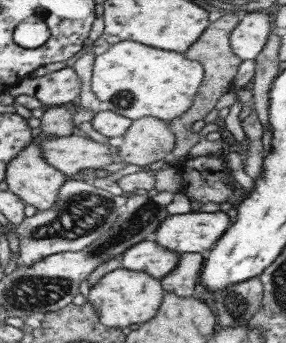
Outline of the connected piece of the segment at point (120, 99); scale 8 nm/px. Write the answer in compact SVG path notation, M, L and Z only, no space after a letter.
M121 40L121 42L109 44L104 53L94 56L90 89L99 102L105 102L107 110L129 118L129 120L151 116L168 122L181 116L183 112L187 112L187 108L193 104L195 92L197 92L202 78L201 63L185 58L182 53L151 48L145 44L133 42L133 40Z

